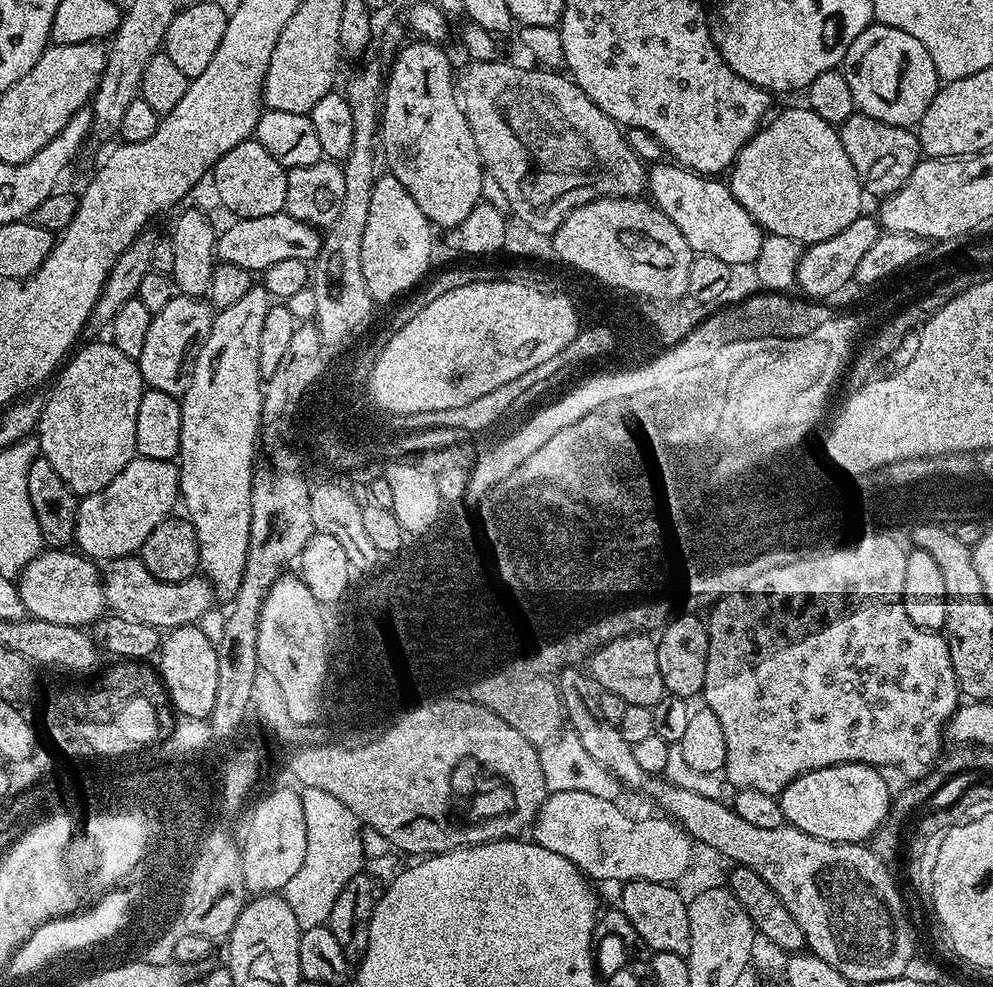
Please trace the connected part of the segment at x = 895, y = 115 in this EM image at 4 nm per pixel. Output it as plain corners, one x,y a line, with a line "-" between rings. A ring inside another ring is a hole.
879,22
869,24
858,38
854,38
854,42
850,42
842,71
861,113
878,122
906,129
919,125
922,114
926,114
930,102
934,102
942,87
940,75
926,46
922,46
918,38
906,34
906,30

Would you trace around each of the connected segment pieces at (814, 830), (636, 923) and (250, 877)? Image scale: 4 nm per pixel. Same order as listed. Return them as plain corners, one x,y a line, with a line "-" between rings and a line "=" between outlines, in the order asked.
839,764
813,772
803,772
778,799
785,821
814,838
835,844
871,841
880,823
888,817
893,793
888,793
885,773
870,764
=
630,880
621,888
624,889
620,892
618,907
622,915
627,918
628,924
634,926
634,930
640,936
641,941
645,945
648,943
652,952
669,952
687,957
690,950
690,918
688,917
685,897
680,897
672,884
659,884
649,880
=
278,788
268,793
256,806
246,840
242,842
244,876
247,887
256,888
257,893
273,893
284,889
290,878
295,877
306,856
307,830
301,793
295,788

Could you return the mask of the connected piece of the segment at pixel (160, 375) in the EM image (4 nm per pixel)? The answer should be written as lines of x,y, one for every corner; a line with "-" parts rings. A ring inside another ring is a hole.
178,294
174,298
170,298
168,305
153,315
150,328
146,335
146,342
144,342
138,359
140,373
148,388
162,390
162,394
170,394
177,398
184,397
186,390
190,386
190,382
194,378
194,366
196,365
198,354
202,350
202,346
212,329
213,315
213,305
207,299
185,296
183,294

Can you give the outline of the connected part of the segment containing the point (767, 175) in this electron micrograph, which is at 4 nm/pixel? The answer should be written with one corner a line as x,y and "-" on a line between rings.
807,106
784,108
774,116
744,143
744,148
736,156
736,162
730,169
732,194
765,233
790,238
801,246
834,238
834,234
846,230
846,226
862,214
860,178
850,154
846,152
837,125
826,122
826,118

